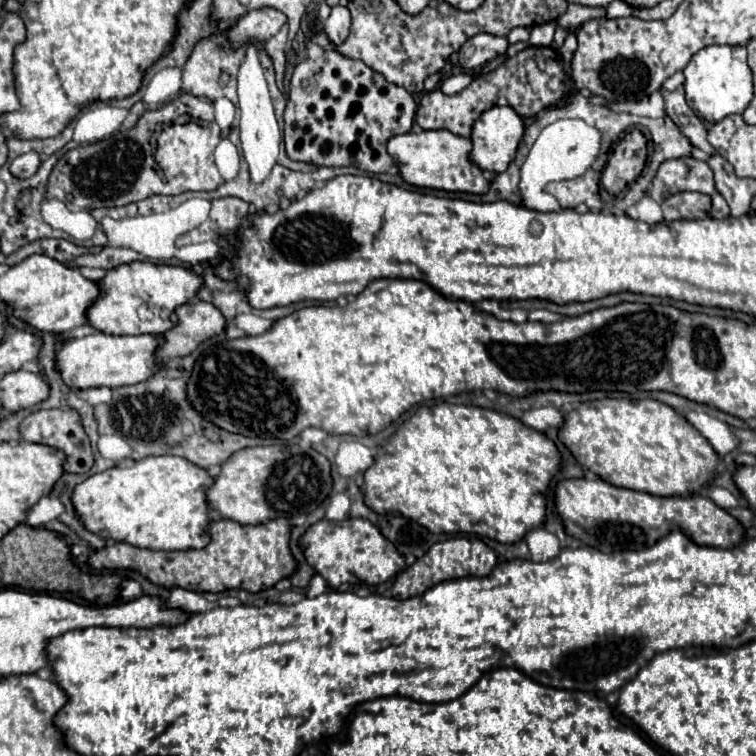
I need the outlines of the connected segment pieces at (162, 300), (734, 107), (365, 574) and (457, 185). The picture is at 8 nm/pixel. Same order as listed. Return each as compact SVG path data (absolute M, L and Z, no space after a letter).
M131 262L123 264L115 270L109 270L105 278L99 280L101 294L99 300L89 308L87 318L89 324L105 334L163 334L177 326L177 308L187 304L191 298L197 296L199 288L203 286L203 264L195 266L165 266L153 262Z
M707 46L693 54L683 74L687 104L707 122L719 122L725 116L741 114L753 98L753 78L745 46Z
M349 518L343 522L319 520L301 538L307 562L321 574L331 588L339 584L383 584L407 568L403 554L379 532L379 528L365 518Z
M431 130L431 132L407 132L389 140L387 150L397 162L397 168L405 182L417 188L435 188L447 192L471 192L487 194L491 182L483 176L483 170L471 160L471 140L457 136L449 130Z

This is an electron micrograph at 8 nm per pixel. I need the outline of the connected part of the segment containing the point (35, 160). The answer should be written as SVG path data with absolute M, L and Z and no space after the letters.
M29 152L29 154L23 154L23 156L17 156L13 162L11 162L11 174L15 178L31 178L37 168L41 164L41 158L37 152Z

